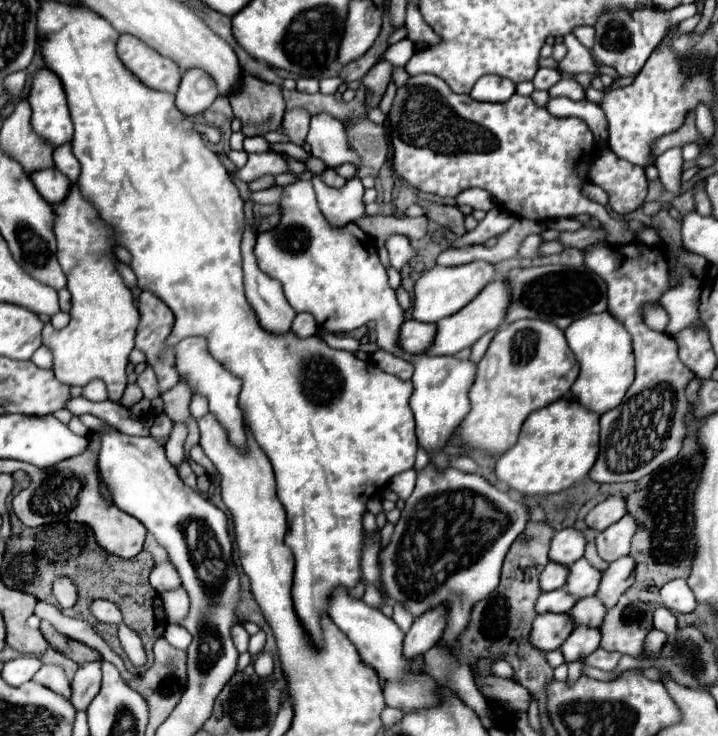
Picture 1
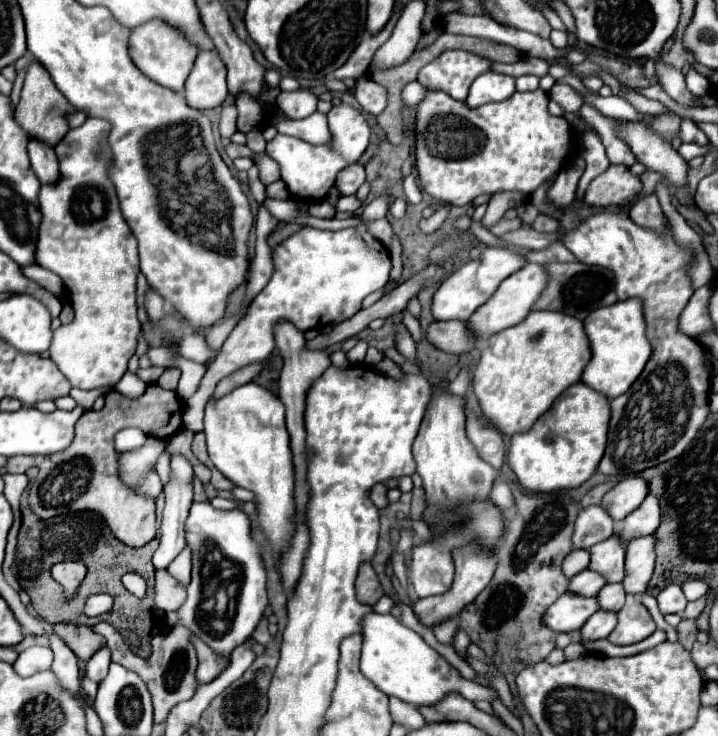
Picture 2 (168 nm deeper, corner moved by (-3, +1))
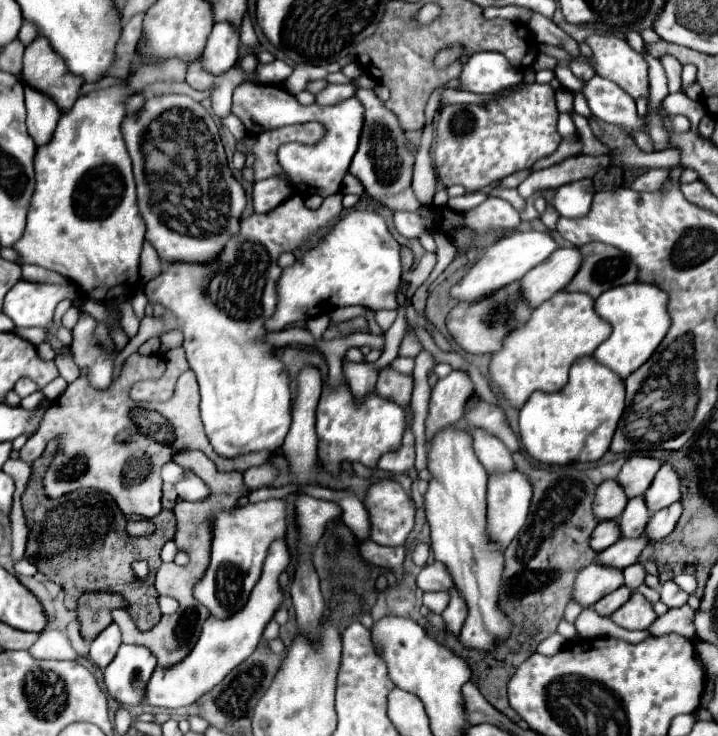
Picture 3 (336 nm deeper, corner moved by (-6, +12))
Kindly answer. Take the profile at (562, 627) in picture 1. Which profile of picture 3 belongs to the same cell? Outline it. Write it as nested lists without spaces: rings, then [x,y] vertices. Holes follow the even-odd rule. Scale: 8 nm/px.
[[[591,564],[583,568],[583,572],[579,572],[579,576],[575,578],[573,600],[581,606],[593,606],[597,600],[617,590],[619,586],[623,586],[621,570]]]

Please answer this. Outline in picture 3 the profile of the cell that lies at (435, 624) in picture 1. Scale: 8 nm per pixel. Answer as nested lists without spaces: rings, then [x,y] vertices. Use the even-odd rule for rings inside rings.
[[[513,470],[501,476],[489,476],[487,486],[487,536],[493,544],[497,544],[501,550],[507,548],[507,544],[515,538],[515,534],[525,524],[527,512],[531,502],[531,484],[525,474]]]

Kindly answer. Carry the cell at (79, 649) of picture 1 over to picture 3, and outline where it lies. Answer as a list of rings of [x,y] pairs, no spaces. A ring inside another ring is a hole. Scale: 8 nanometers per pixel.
[[[83,594],[77,602],[77,620],[81,624],[81,636],[85,642],[91,642],[103,632],[113,620],[113,608],[125,608],[125,600],[119,594]]]

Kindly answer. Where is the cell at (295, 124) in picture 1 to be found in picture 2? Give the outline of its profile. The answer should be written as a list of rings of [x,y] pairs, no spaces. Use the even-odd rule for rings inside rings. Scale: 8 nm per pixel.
[[[296,89],[296,91],[282,91],[278,97],[276,97],[276,105],[292,119],[304,119],[308,117],[310,113],[316,111],[316,103],[318,103],[318,97],[312,93],[312,89]]]

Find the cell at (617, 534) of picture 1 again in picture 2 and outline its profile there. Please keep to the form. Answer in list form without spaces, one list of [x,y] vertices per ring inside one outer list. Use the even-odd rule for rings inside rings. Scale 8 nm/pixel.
[[[648,495],[644,499],[644,503],[632,511],[618,527],[616,531],[620,531],[620,527],[624,527],[624,539],[636,539],[640,535],[650,535],[656,531],[656,527],[660,525],[662,519],[662,511],[660,511],[660,503],[656,499],[656,495]]]

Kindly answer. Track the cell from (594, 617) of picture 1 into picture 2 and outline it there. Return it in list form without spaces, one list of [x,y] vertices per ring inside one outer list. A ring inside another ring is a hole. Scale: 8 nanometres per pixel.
[[[608,583],[608,587],[602,587],[600,589],[598,599],[600,599],[600,609],[620,611],[624,607],[626,591],[624,591],[622,583]]]

